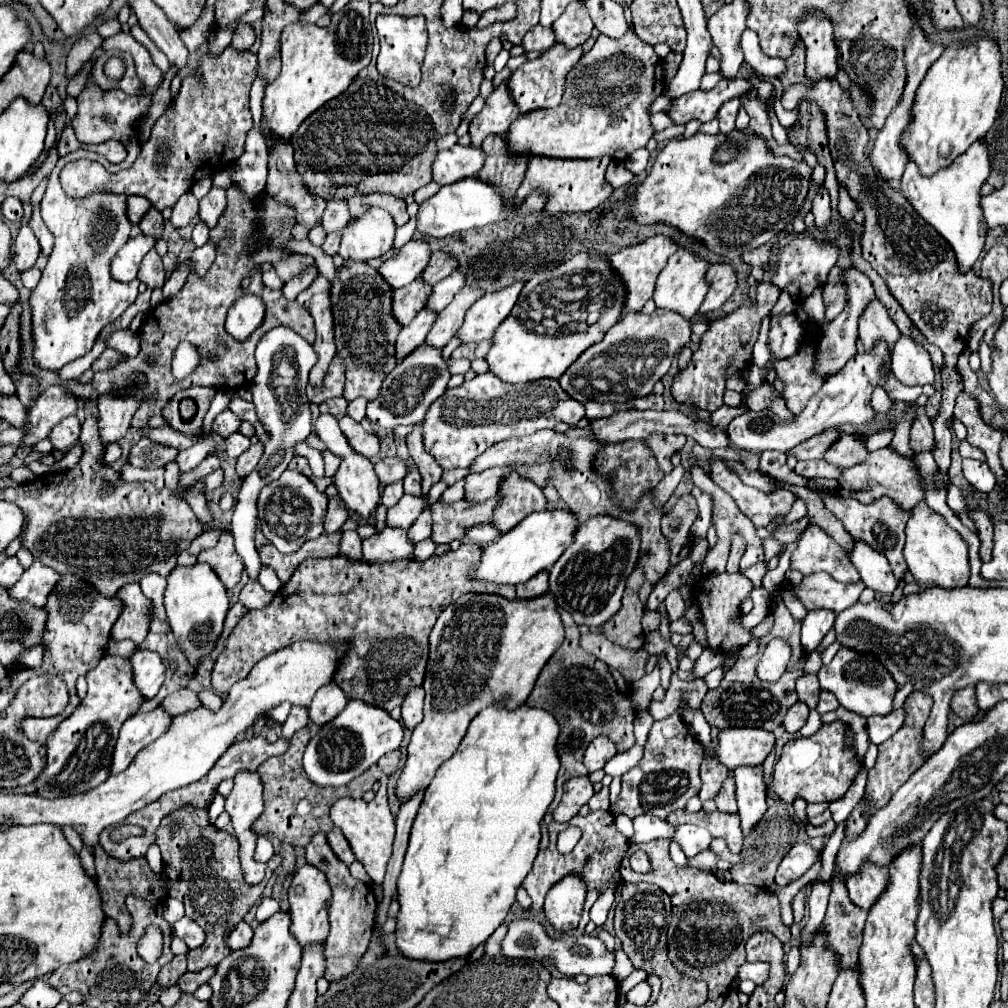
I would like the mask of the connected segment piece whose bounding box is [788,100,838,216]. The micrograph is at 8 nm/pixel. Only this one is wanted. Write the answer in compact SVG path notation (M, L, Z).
M800 100L800 132L792 134L788 130L790 140L796 144L804 144L816 158L818 162L826 168L826 180L824 186L830 192L832 198L832 212L836 216L836 206L838 206L838 180L834 174L834 164L830 158L830 150L828 150L828 138L826 138L826 124L824 124L824 114L818 108L816 102L810 100Z

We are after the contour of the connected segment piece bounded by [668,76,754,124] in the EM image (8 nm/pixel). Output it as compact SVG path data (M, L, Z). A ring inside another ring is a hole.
M738 76L736 80L720 80L712 90L696 90L688 96L680 96L674 100L668 116L674 120L674 124L686 124L688 120L696 118L700 122L708 122L716 116L718 108L734 98L742 96L744 92L750 92L754 86L750 80Z

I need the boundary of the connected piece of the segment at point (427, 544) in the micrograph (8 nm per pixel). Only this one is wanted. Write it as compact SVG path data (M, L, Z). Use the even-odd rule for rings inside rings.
M426 539L415 544L414 559L417 560L426 560L430 556L434 556L435 549L437 544L434 543L431 539Z

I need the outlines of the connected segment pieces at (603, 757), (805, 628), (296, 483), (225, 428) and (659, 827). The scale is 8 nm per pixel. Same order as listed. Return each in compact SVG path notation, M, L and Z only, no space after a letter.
M598 736L588 744L582 762L588 768L588 772L594 772L602 768L614 754L616 754L616 746L606 736Z
M816 610L808 612L802 622L802 646L806 652L812 652L820 640L826 636L826 632L832 628L836 614L828 610Z
M286 470L278 480L270 482L262 488L258 496L258 518L268 542L272 542L282 554L292 554L300 550L306 540L318 538L324 528L324 514L326 514L328 498L316 490L314 482L308 480L300 472Z
M224 410L214 418L212 428L214 428L214 432L218 432L220 436L226 438L228 434L232 434L232 432L236 432L240 428L240 418L232 410Z
M640 815L632 820L634 835L628 839L629 844L642 843L652 840L652 838L668 838L674 836L674 828L664 822L658 820L658 817L651 815Z

